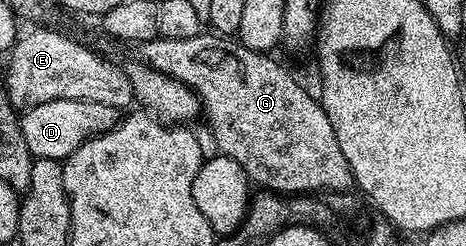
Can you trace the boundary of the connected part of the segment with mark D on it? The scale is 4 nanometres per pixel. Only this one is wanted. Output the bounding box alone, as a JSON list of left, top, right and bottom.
[20,98,119,160]

